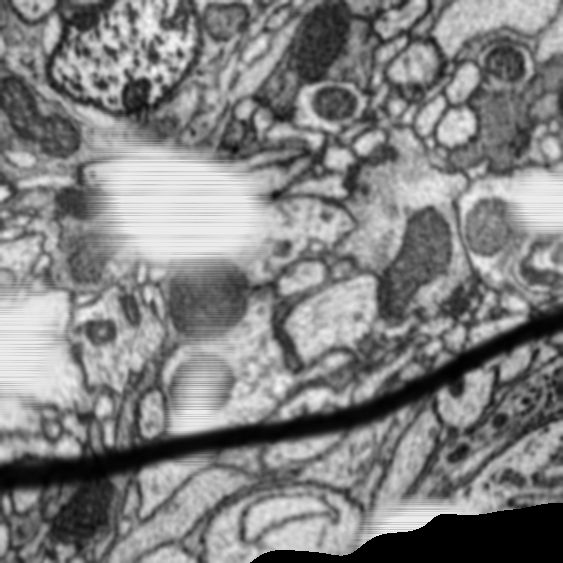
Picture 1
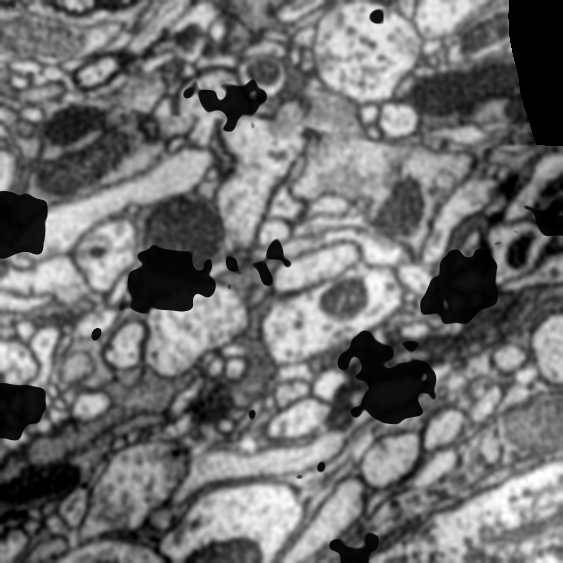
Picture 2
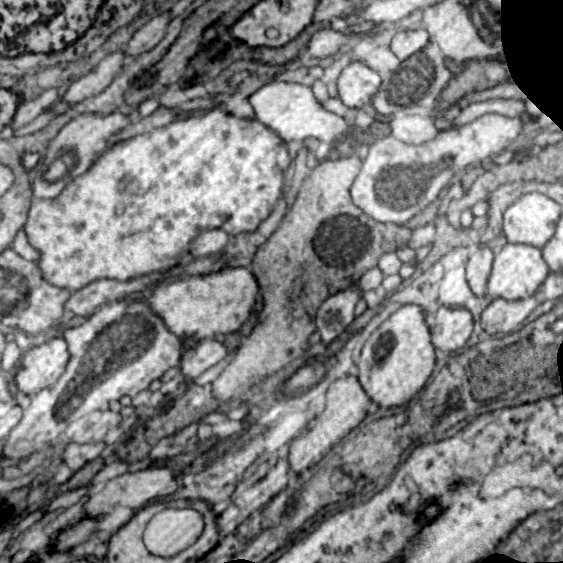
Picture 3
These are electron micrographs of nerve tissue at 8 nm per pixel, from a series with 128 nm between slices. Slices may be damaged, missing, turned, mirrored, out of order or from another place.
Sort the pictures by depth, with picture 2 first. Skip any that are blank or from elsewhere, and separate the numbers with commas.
2, 1, 3

